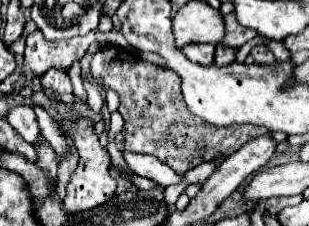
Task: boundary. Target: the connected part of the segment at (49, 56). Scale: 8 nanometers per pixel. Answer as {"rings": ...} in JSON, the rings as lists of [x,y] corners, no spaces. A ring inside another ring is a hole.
{"rings":[[[99,29],[87,33],[85,37],[73,37],[63,41],[49,41],[43,37],[43,33],[33,31],[27,35],[27,47],[25,47],[25,71],[33,77],[41,77],[49,67],[69,69],[75,59],[81,59],[87,51],[87,47],[99,41],[99,45],[119,45],[129,47],[125,37],[117,31],[101,33]]]}

